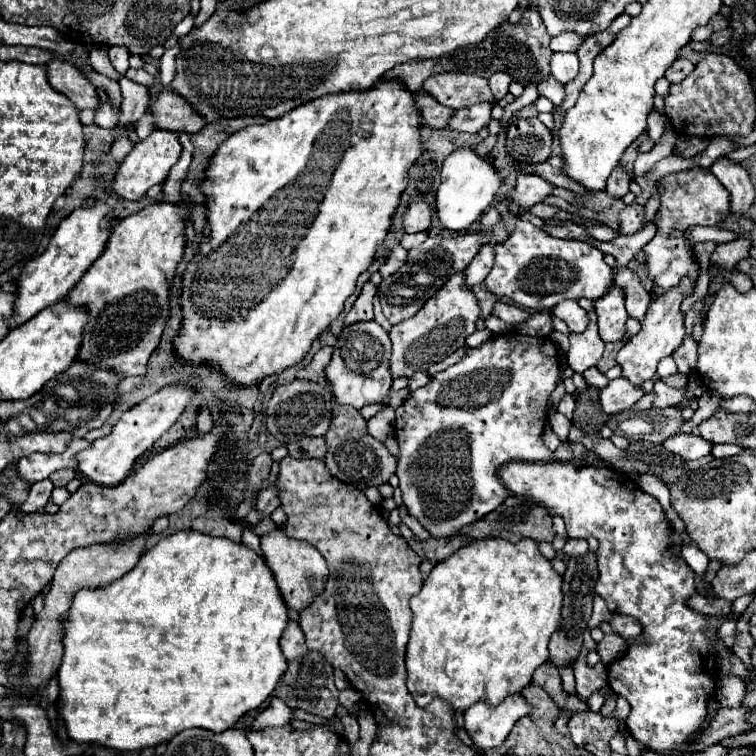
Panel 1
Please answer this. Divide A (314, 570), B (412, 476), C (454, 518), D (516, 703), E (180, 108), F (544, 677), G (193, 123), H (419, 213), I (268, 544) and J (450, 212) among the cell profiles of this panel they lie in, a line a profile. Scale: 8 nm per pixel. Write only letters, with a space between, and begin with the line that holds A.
A I
B C
D
E G
F
H
J

